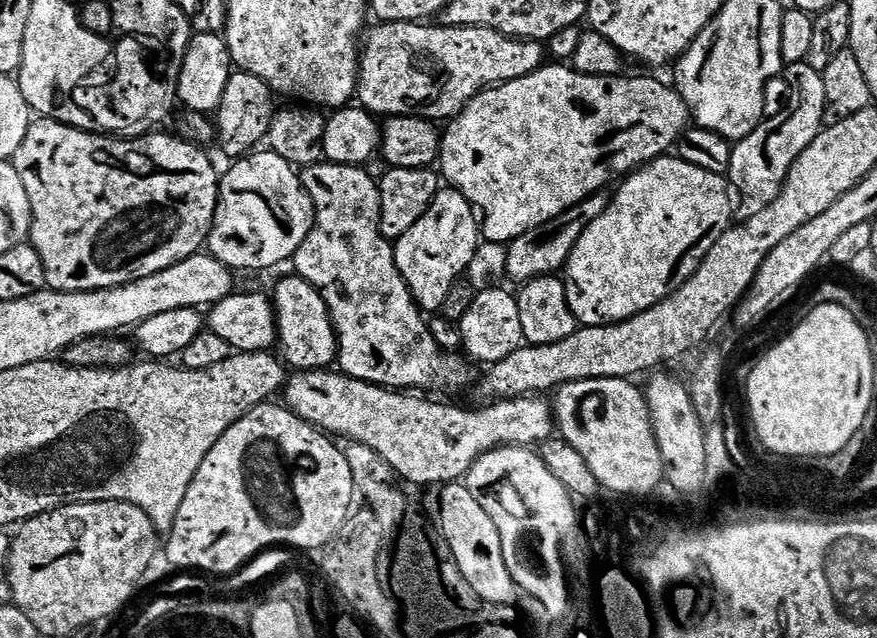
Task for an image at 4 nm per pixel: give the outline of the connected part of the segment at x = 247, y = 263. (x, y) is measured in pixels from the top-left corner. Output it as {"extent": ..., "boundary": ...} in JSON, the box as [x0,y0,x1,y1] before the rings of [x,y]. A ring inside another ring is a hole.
{"extent":[206,152,317,268],"boundary":[[[256,152],[253,156],[238,161],[229,172],[225,171],[222,176],[220,203],[222,207],[206,244],[211,255],[217,256],[232,268],[272,268],[291,256],[293,259],[315,226],[317,212],[313,193],[304,189],[295,166],[280,152]]]}

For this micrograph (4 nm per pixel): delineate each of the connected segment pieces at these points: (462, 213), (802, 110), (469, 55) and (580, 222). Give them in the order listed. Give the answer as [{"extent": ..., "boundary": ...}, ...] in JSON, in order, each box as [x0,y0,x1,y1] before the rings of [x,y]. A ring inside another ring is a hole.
[{"extent":[394,187,482,313],"boundary":[[[441,187],[426,214],[410,230],[399,233],[394,244],[396,264],[423,309],[431,313],[447,305],[450,290],[467,273],[481,243],[482,220],[472,201],[459,188]]]},{"extent":[726,62,828,218],"boundary":[[[801,62],[791,65],[790,72],[796,79],[796,97],[793,98],[792,105],[773,116],[771,113],[744,140],[735,141],[732,162],[726,168],[740,199],[739,215],[744,218],[766,210],[766,206],[770,206],[770,202],[778,198],[798,154],[802,154],[802,150],[806,150],[806,146],[814,142],[814,138],[826,124],[828,103],[823,71],[815,69],[808,62]]]},{"extent":[362,19,546,110],"boundary":[[[389,19],[387,22],[380,22],[372,33],[367,33],[366,43],[362,48],[362,84],[369,88],[376,96],[381,96],[384,100],[393,100],[396,104],[436,104],[441,100],[444,104],[453,104],[453,109],[459,110],[473,100],[476,93],[483,92],[489,86],[495,86],[504,83],[505,80],[513,80],[514,78],[522,78],[526,74],[530,74],[538,67],[541,67],[546,60],[546,48],[541,41],[529,38],[517,38],[496,26],[486,24],[454,24],[451,22],[443,22],[444,24],[432,24],[436,22],[417,22],[415,20],[398,20]]]},{"extent":[507,190,609,282],"boundary":[[[601,190],[595,192],[592,196],[587,196],[586,199],[578,202],[570,210],[558,214],[553,220],[538,226],[534,230],[526,230],[526,234],[522,234],[517,240],[511,241],[511,244],[507,247],[507,275],[520,280],[519,282],[527,282],[534,279],[535,276],[559,273],[567,265],[578,238],[582,238],[582,234],[588,229],[590,222],[594,222],[608,209],[609,203],[609,193]]]}]

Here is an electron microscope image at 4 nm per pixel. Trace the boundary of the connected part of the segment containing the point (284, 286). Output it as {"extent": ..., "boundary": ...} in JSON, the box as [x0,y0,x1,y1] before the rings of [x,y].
{"extent":[274,275,338,370],"boundary":[[[303,275],[288,276],[274,291],[274,303],[282,321],[282,344],[289,348],[300,359],[299,367],[307,370],[310,368],[328,368],[338,356],[338,328],[334,323],[334,312],[328,309],[324,296],[319,292],[317,285]]]}

